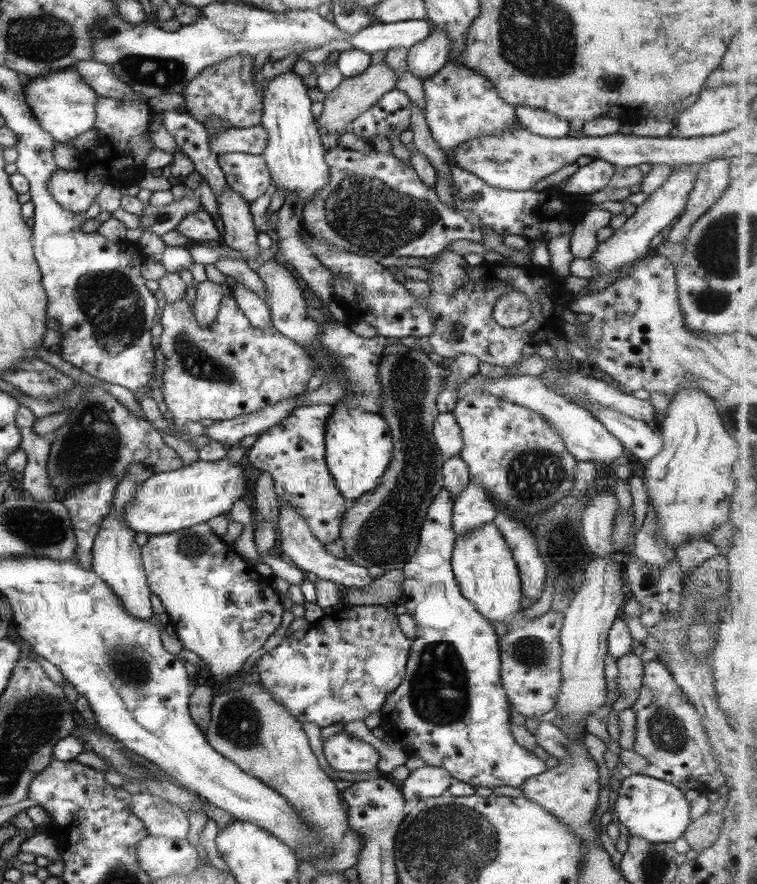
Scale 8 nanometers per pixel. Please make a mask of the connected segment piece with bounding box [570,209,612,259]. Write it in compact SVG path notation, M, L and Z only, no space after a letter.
M594 209L584 214L570 237L570 252L575 258L588 259L596 251L599 243L597 231L608 226L611 218L612 214L603 209Z

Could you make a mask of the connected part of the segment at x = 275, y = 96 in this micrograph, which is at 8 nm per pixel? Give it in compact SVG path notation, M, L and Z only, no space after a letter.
M293 70L284 72L284 74L276 75L268 82L268 86L264 88L264 100L262 108L261 126L266 130L266 149L260 154L264 157L268 170L270 171L271 180L276 183L275 186L285 188L287 195L296 190L301 203L306 206L308 202L312 202L313 196L329 181L329 168L324 160L326 150L324 150L318 124L311 112L311 106L314 104L308 96L309 86L305 79L295 74Z

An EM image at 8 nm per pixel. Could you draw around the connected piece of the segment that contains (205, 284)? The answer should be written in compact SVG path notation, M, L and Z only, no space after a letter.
M209 279L196 284L196 300L193 311L201 327L207 327L215 321L219 306L228 291L228 286L214 283Z

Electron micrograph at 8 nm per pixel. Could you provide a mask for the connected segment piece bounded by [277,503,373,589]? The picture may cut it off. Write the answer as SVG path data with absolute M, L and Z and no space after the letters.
M290 503L279 504L279 513L277 516L278 538L280 538L280 550L288 556L294 565L304 571L306 574L312 572L318 579L334 582L336 585L362 589L372 584L372 576L368 573L368 568L358 566L354 562L340 560L327 552L324 548L325 543L320 542L311 528L308 521Z

